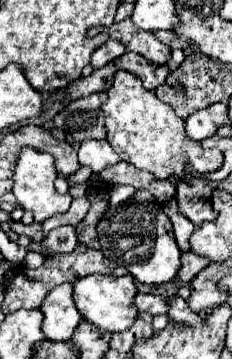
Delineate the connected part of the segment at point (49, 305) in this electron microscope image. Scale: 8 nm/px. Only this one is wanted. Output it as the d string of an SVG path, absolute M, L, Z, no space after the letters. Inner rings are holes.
M57 285L43 301L41 311L45 315L41 331L49 341L69 341L75 325L83 321L75 309L71 297L71 285Z

